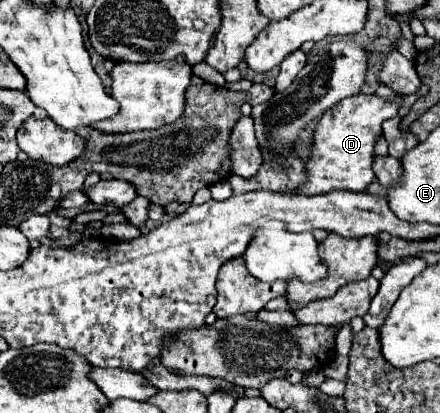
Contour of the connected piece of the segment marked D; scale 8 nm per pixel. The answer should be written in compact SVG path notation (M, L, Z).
M355 94L341 100L337 106L327 110L315 126L311 156L305 160L307 182L299 186L301 194L325 194L329 190L351 190L365 192L375 180L373 174L373 144L381 134L381 124L387 118L397 116L401 98L377 98L373 94Z

